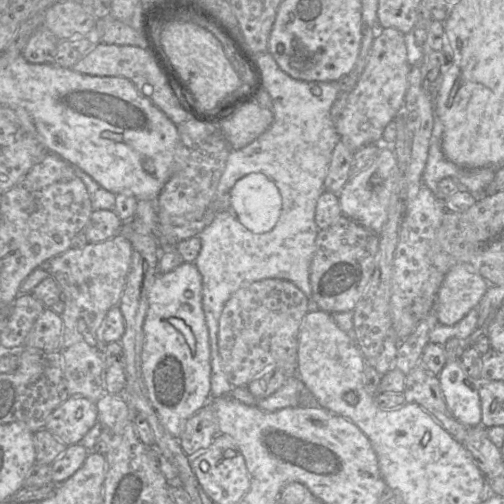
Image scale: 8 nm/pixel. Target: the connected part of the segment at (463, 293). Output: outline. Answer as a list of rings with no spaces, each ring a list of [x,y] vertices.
[[[461,263],[451,268],[437,293],[434,312],[437,323],[453,326],[476,308],[490,284],[474,267]]]

